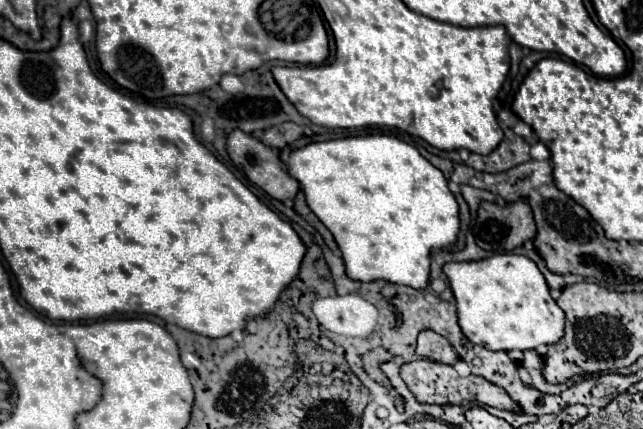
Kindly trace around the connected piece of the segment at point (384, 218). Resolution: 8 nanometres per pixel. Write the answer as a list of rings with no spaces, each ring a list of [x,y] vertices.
[[[348,136],[326,142],[312,142],[298,148],[288,158],[288,172],[296,178],[306,194],[310,210],[332,232],[344,264],[346,274],[358,282],[386,280],[410,288],[426,288],[430,274],[430,258],[446,244],[454,244],[458,236],[458,204],[448,190],[444,174],[432,166],[414,146],[388,136]]]

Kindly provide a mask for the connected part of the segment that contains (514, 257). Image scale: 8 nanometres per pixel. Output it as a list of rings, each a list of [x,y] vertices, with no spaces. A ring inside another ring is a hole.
[[[494,254],[484,260],[444,264],[450,288],[456,298],[458,324],[464,336],[488,350],[534,350],[540,344],[554,344],[564,334],[564,312],[548,292],[548,284],[538,266],[520,254]]]

